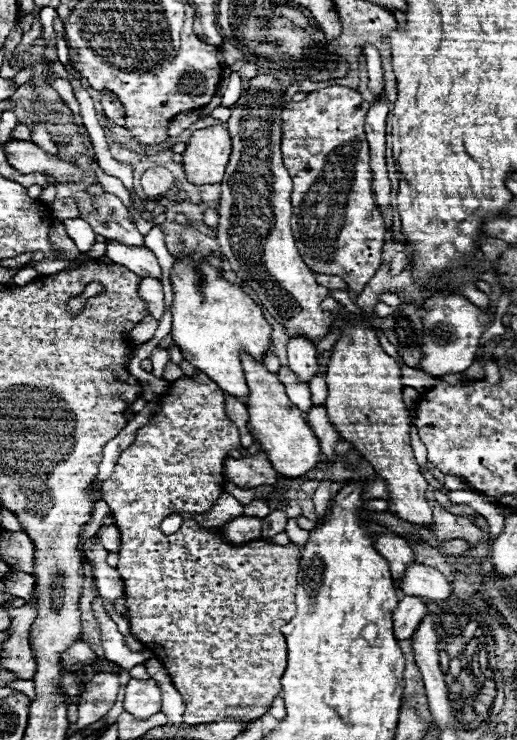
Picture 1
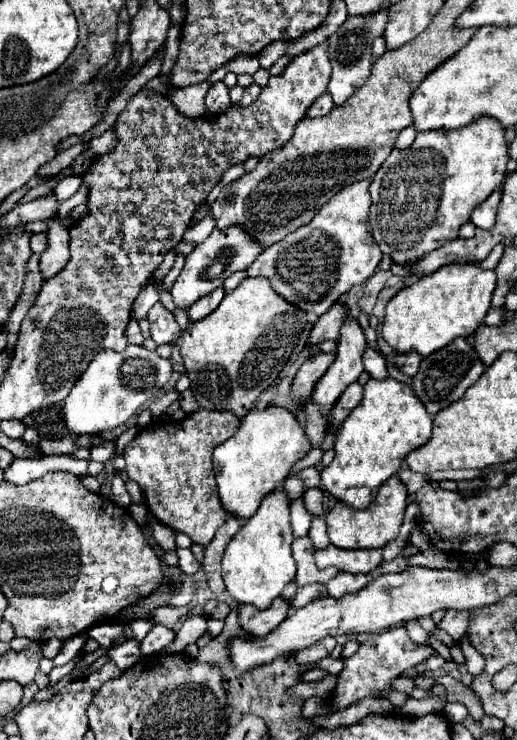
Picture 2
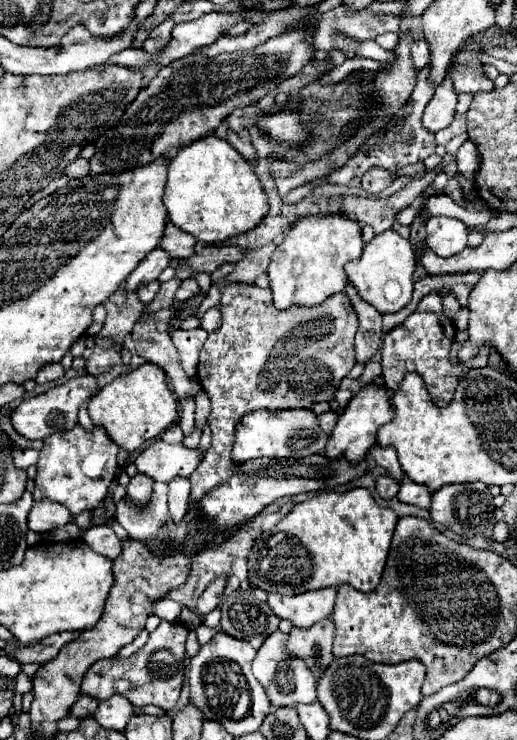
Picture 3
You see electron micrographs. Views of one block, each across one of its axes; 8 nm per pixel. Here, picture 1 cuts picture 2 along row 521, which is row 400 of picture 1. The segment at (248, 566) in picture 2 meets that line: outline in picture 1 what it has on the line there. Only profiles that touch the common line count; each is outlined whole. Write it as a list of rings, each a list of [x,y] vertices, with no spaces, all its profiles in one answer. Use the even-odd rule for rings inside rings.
[[[242,354],[242,366],[246,372],[246,382],[250,388],[248,396],[248,412],[250,412],[250,426],[252,436],[260,440],[260,450],[268,454],[268,460],[286,478],[300,478],[318,468],[320,462],[320,442],[316,434],[302,418],[302,412],[288,400],[284,392],[284,384],[278,380],[276,374],[270,374],[264,364],[254,362],[248,354]]]

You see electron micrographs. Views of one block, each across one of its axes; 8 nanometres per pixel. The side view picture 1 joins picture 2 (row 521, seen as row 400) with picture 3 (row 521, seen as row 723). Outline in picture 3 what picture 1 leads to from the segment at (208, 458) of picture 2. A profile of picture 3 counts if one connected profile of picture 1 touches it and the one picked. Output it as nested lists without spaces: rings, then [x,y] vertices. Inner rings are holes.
[[[230,284],[222,292],[220,312],[222,326],[208,334],[196,374],[202,390],[212,402],[212,414],[208,418],[212,446],[190,476],[192,494],[184,516],[188,532],[198,532],[206,524],[200,512],[200,498],[218,484],[230,480],[232,474],[238,474],[242,468],[240,462],[232,460],[232,448],[236,426],[244,414],[260,408],[284,410],[330,402],[342,378],[356,364],[356,312],[352,312],[352,302],[346,292],[324,300],[324,304],[316,308],[290,308],[278,312],[272,306],[272,292],[268,288]]]

